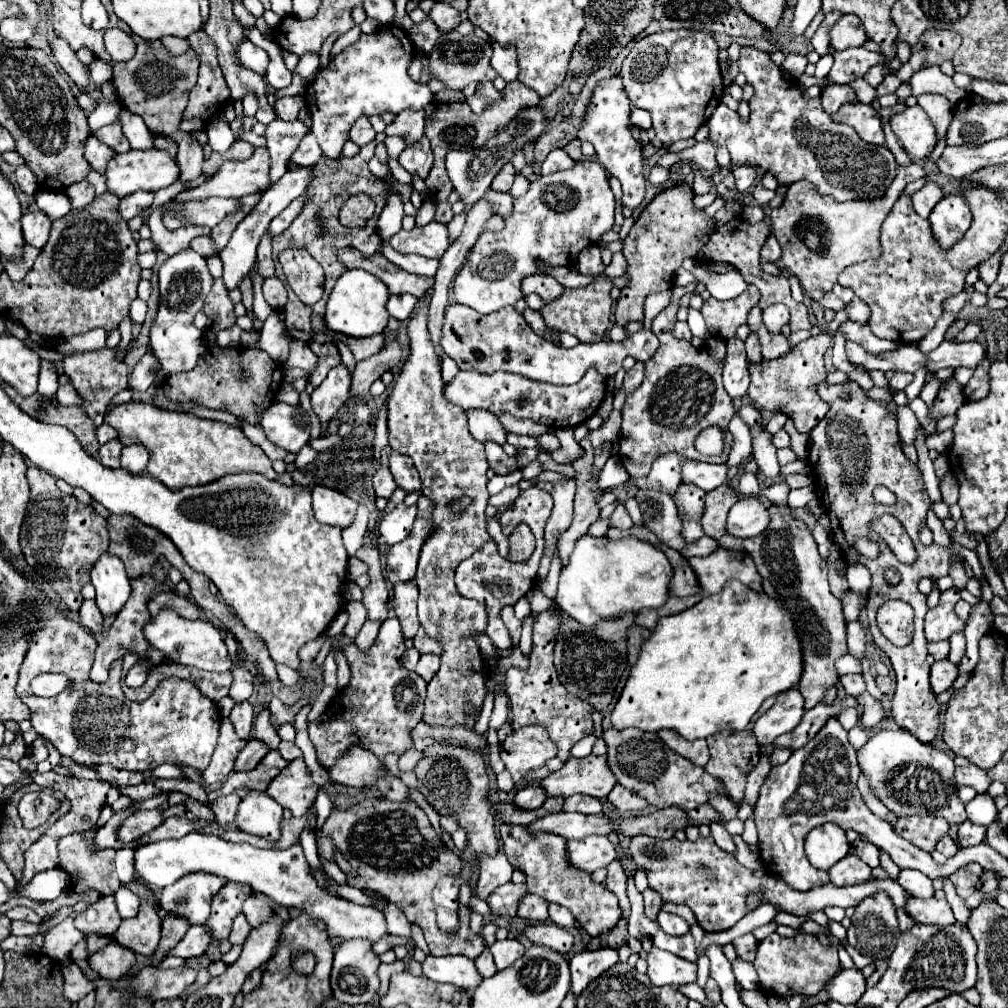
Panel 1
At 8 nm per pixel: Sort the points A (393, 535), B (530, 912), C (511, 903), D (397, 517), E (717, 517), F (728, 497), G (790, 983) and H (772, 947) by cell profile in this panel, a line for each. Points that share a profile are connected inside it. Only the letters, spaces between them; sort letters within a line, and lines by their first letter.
A D
B
C
E F
G H

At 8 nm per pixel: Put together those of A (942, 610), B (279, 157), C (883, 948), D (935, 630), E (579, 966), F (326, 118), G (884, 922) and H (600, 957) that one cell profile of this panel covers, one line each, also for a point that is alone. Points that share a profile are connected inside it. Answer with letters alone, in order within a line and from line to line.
A D
B
C G
E H
F

